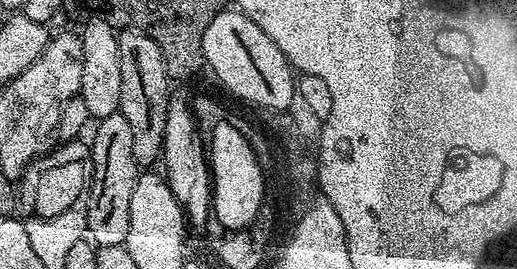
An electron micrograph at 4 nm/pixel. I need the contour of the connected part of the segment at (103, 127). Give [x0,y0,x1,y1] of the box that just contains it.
[87,113,141,247]

